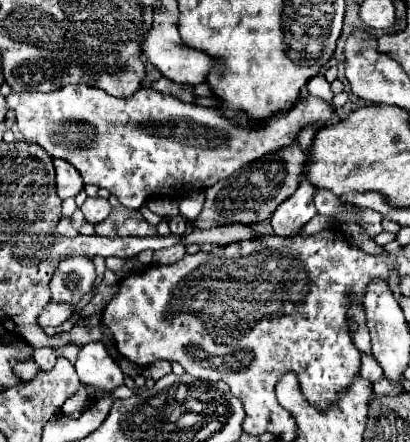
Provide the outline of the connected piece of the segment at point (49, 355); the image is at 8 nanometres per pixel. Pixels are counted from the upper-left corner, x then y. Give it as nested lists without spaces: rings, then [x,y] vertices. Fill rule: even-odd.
[[[42,347],[42,349],[36,349],[34,351],[34,361],[40,365],[42,371],[48,371],[54,367],[56,363],[56,353],[52,347]]]

